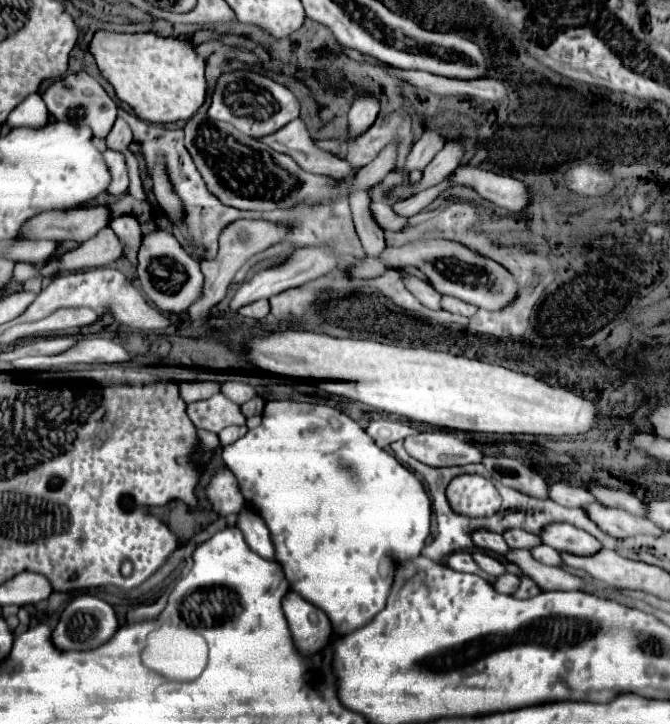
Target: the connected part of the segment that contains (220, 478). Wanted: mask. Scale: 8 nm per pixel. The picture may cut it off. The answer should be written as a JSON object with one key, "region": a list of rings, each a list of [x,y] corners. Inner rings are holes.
{"region":[[[219,469],[213,475],[213,479],[207,487],[207,497],[213,505],[213,509],[223,517],[227,517],[231,513],[239,513],[245,505],[245,499],[239,493],[237,481],[233,479],[233,473],[229,469]]]}

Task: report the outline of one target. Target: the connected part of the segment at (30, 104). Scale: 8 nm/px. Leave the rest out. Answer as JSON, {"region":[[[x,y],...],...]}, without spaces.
{"region":[[[33,93],[33,95],[27,95],[25,101],[19,103],[19,107],[9,115],[7,123],[9,127],[29,127],[29,125],[43,125],[49,121],[49,113],[47,113],[47,107],[41,99],[39,93]]]}

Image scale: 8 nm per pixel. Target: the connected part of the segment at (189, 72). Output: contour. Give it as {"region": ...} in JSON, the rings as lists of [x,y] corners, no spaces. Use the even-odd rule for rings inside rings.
{"region":[[[143,33],[147,37],[147,45],[143,45],[143,51],[133,51],[133,53],[123,53],[121,65],[111,65],[111,85],[115,87],[115,93],[121,101],[129,103],[131,109],[143,119],[151,123],[175,123],[179,119],[189,119],[195,115],[195,111],[203,105],[205,101],[205,61],[201,55],[197,55],[191,37],[179,39],[175,35],[171,37],[161,37],[155,33]]]}

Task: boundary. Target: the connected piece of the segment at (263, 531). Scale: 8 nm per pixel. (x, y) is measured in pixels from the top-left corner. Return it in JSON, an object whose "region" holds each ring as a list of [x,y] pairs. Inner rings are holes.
{"region":[[[243,509],[241,515],[237,515],[237,527],[243,533],[247,545],[259,553],[265,559],[273,559],[273,545],[269,539],[269,529],[265,525],[265,521],[251,509]]]}

